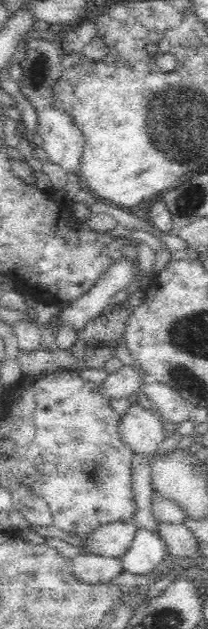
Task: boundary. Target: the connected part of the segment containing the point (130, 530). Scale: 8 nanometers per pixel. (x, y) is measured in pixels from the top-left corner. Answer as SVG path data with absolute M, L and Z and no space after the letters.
M134 520L102 525L90 537L84 539L82 552L109 558L123 558L133 544L138 530Z

